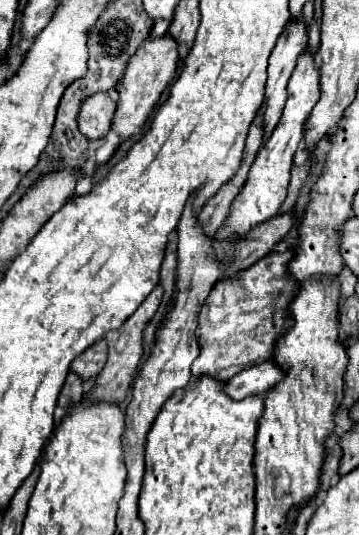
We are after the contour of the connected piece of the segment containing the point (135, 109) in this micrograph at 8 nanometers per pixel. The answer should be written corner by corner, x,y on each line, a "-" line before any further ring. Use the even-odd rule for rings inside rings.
165,34
159,38
147,38
141,44
141,48
137,48
137,52
131,56
125,74
123,74
121,82
117,84
119,102
117,102
117,112
115,112
113,126
111,126
111,130
115,130
121,136
121,140
127,140
129,136
137,134
143,128
151,110
159,102
161,92
175,78
177,48
179,48
179,44
175,40
171,40
169,34

